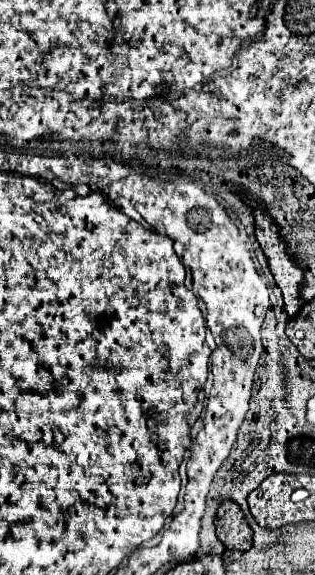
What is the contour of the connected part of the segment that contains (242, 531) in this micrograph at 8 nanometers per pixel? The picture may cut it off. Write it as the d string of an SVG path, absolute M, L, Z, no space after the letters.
M224 501L218 507L216 535L224 535L220 541L236 551L248 551L252 547L252 529L242 509L234 501Z

